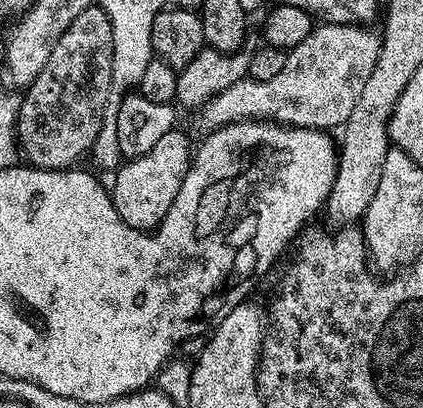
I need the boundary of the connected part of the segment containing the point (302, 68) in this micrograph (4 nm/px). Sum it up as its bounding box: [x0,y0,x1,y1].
[201,23,381,130]

